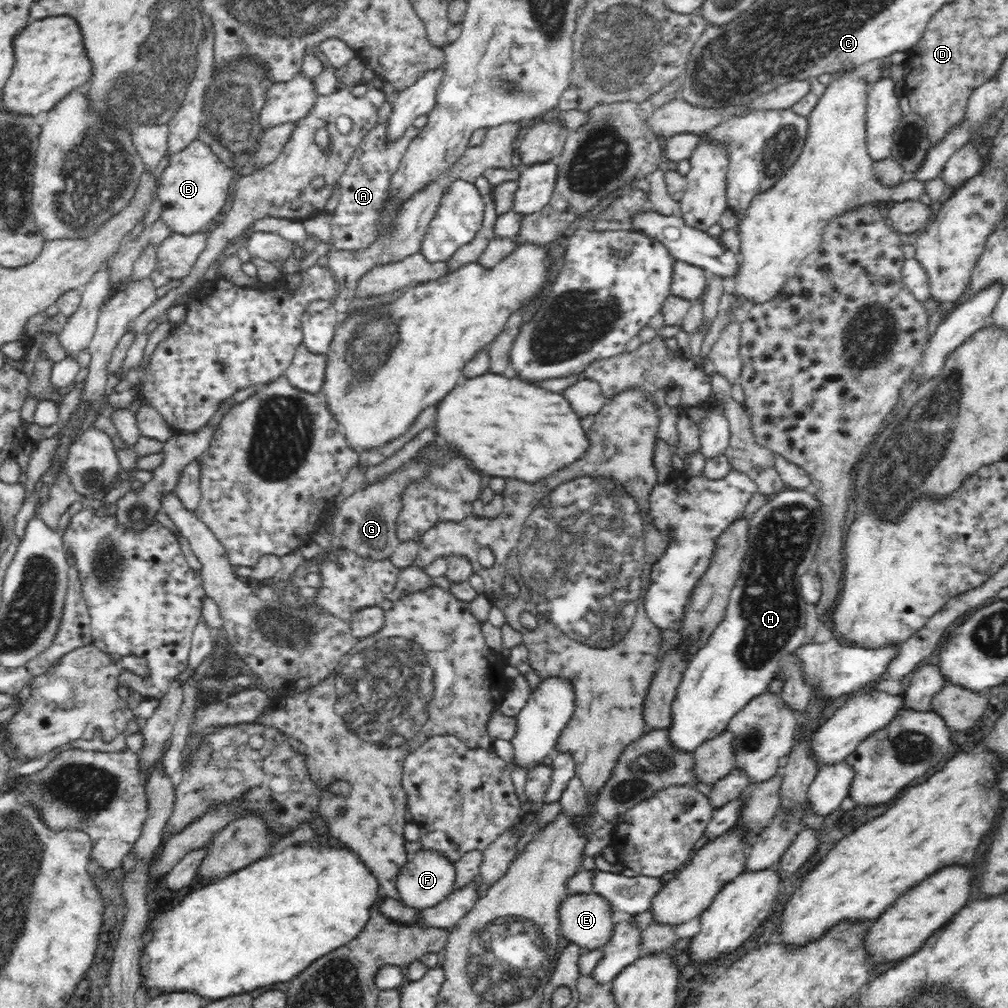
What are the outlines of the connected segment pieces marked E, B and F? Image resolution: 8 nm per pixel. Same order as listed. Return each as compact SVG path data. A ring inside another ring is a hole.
M598 893L571 894L558 908L561 936L583 952L602 949L612 936L615 914Z
M197 138L181 152L172 155L168 167L162 172L157 190L161 202L161 219L172 233L190 236L213 228L220 219L222 207L226 203L226 192L232 180L233 169L228 167L208 144Z
M421 849L411 855L410 862L400 868L396 876L396 890L404 906L420 911L442 902L451 893L454 880L456 869L448 859L442 857L438 851Z

